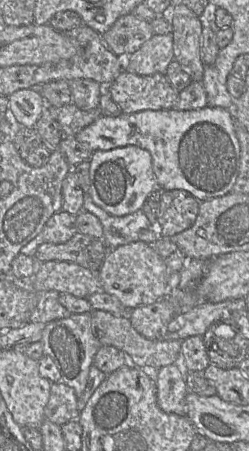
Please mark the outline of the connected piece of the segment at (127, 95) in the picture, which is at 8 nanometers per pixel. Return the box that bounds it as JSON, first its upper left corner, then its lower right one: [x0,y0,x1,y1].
[104,70,180,114]

